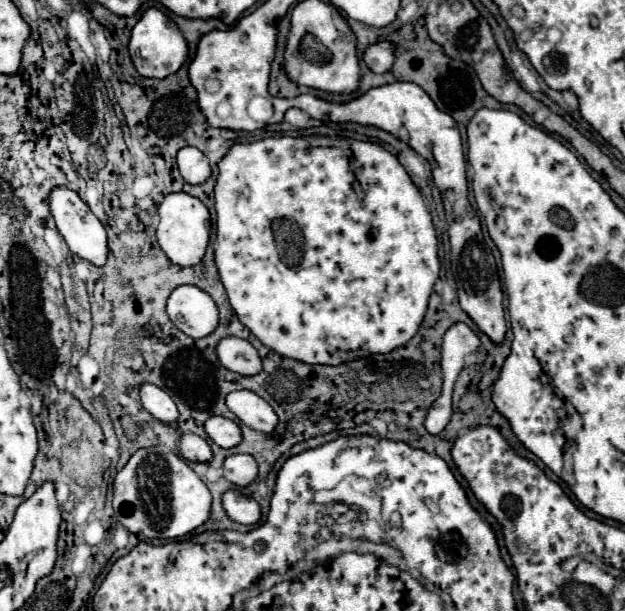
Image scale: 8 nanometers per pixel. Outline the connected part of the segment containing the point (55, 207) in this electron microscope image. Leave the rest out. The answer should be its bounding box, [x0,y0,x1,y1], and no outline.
[50,186,108,266]

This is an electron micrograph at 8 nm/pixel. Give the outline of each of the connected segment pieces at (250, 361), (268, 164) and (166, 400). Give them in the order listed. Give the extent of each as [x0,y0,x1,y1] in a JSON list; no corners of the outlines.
[[216,336,262,376],[214,136,440,364],[140,384,178,424]]

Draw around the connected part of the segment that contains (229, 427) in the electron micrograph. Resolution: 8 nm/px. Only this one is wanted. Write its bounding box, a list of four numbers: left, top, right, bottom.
[204,416,242,448]

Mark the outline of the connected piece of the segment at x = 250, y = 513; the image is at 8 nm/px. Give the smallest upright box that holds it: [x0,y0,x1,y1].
[222,490,260,526]

